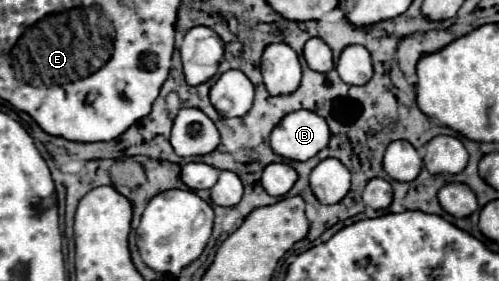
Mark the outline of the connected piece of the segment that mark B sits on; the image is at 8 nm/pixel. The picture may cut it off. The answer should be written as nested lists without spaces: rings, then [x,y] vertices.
[[[293,111],[271,133],[271,149],[291,161],[307,161],[329,143],[329,127],[313,111]]]

